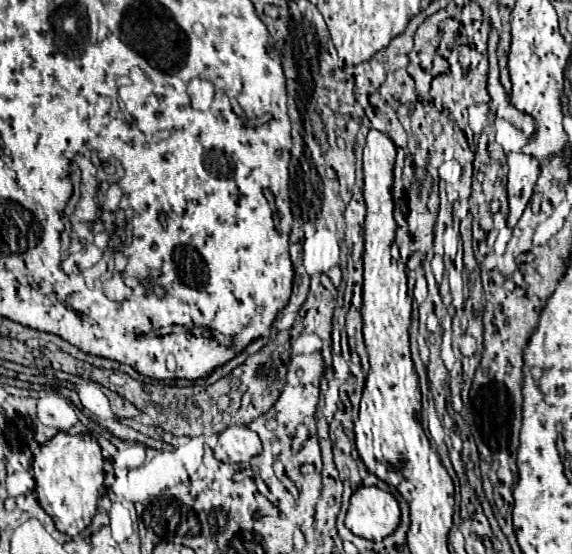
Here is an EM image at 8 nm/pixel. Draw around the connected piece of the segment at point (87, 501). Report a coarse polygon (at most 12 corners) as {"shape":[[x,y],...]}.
{"shape":[[58,432],[34,456],[38,502],[68,536],[94,518],[104,458]]}

